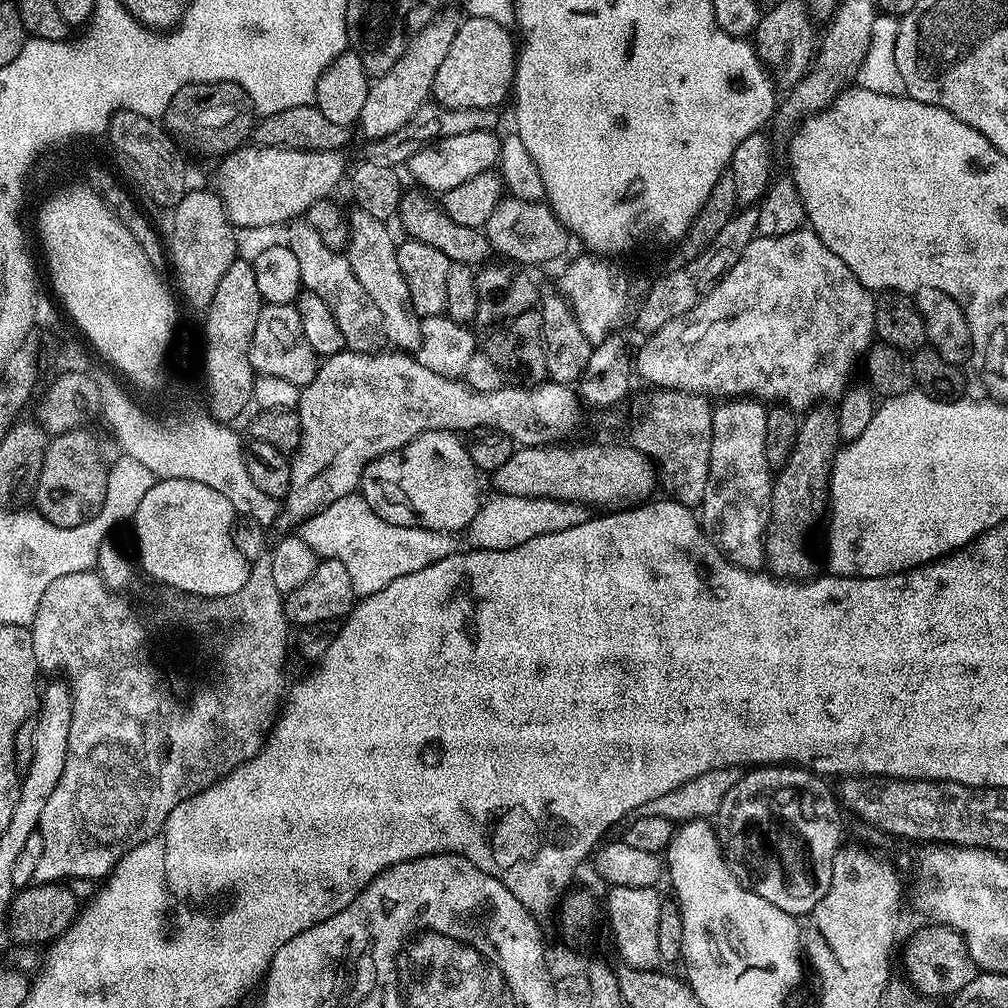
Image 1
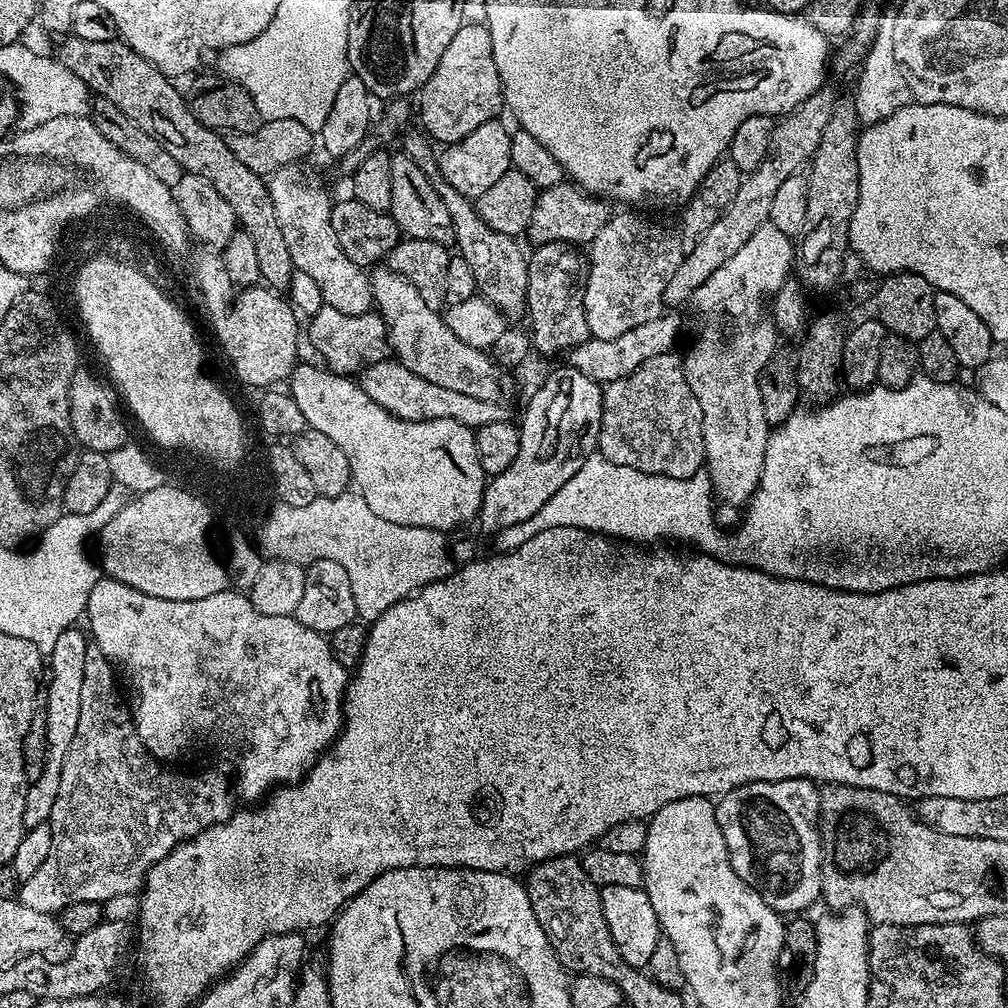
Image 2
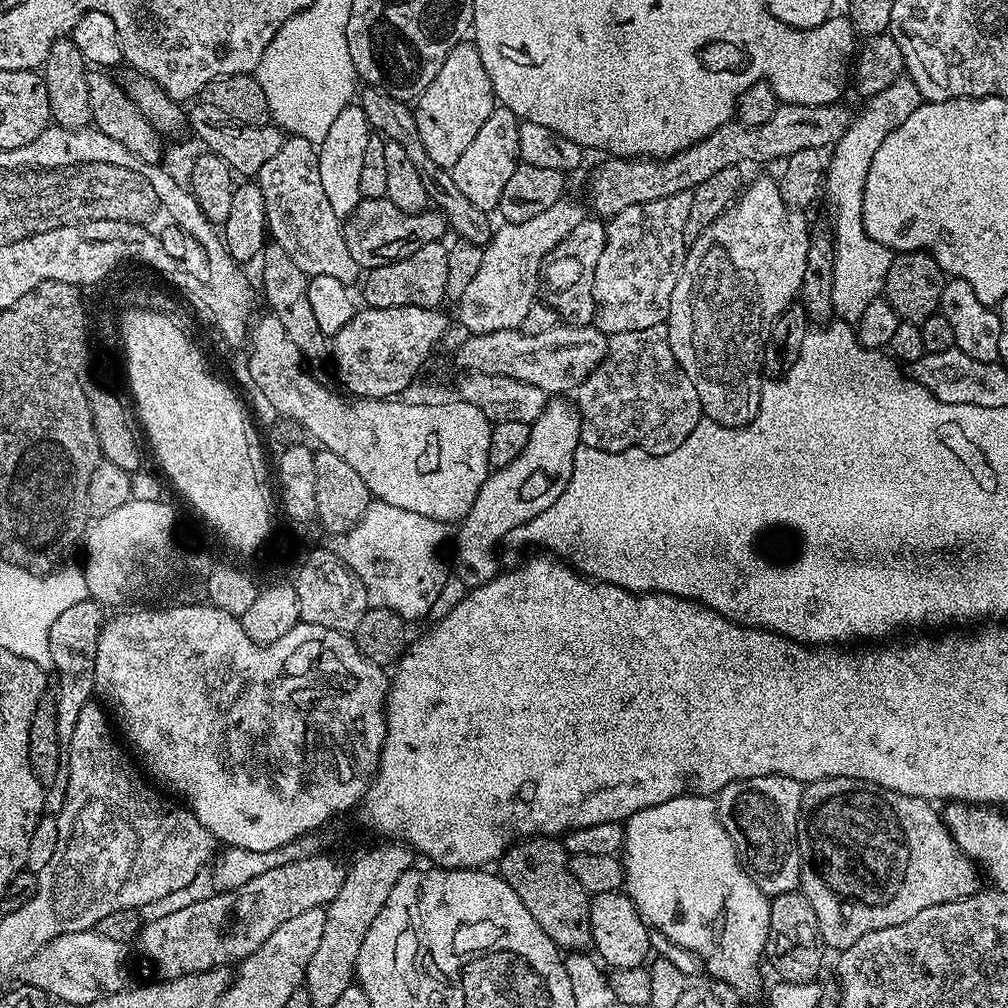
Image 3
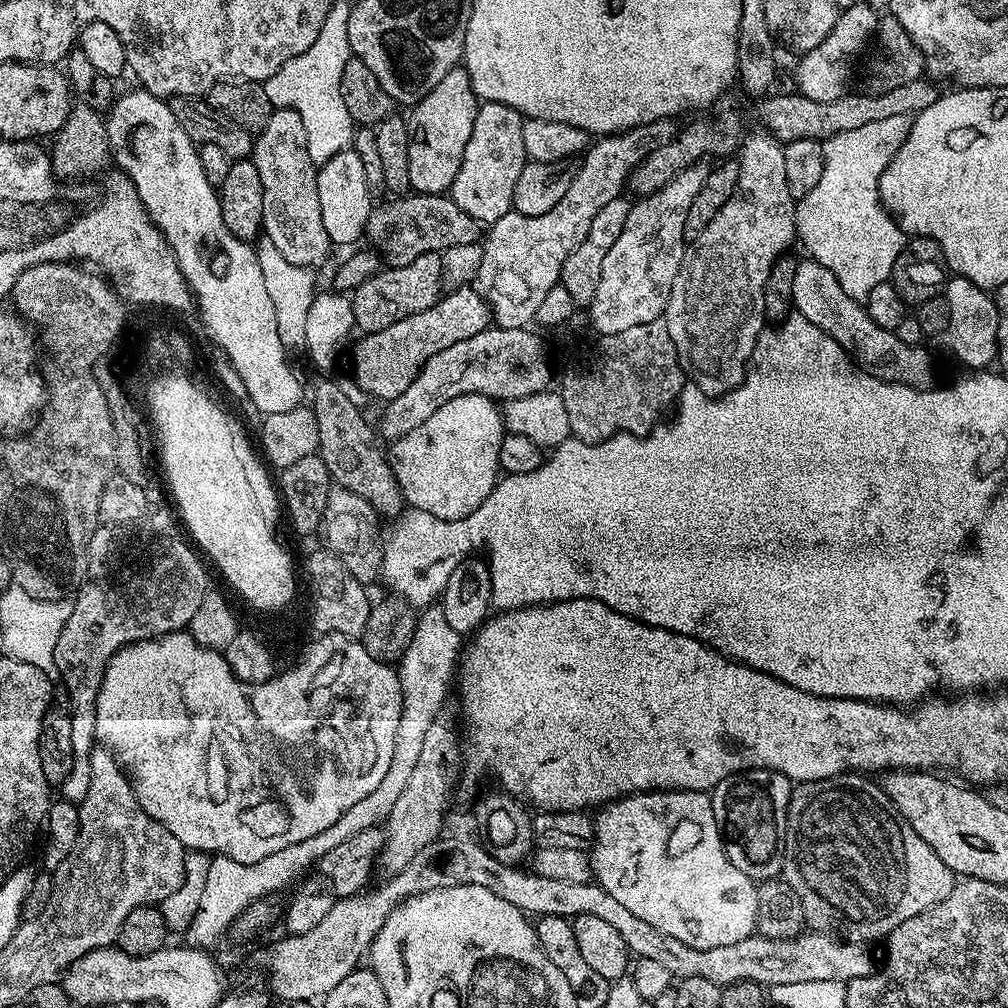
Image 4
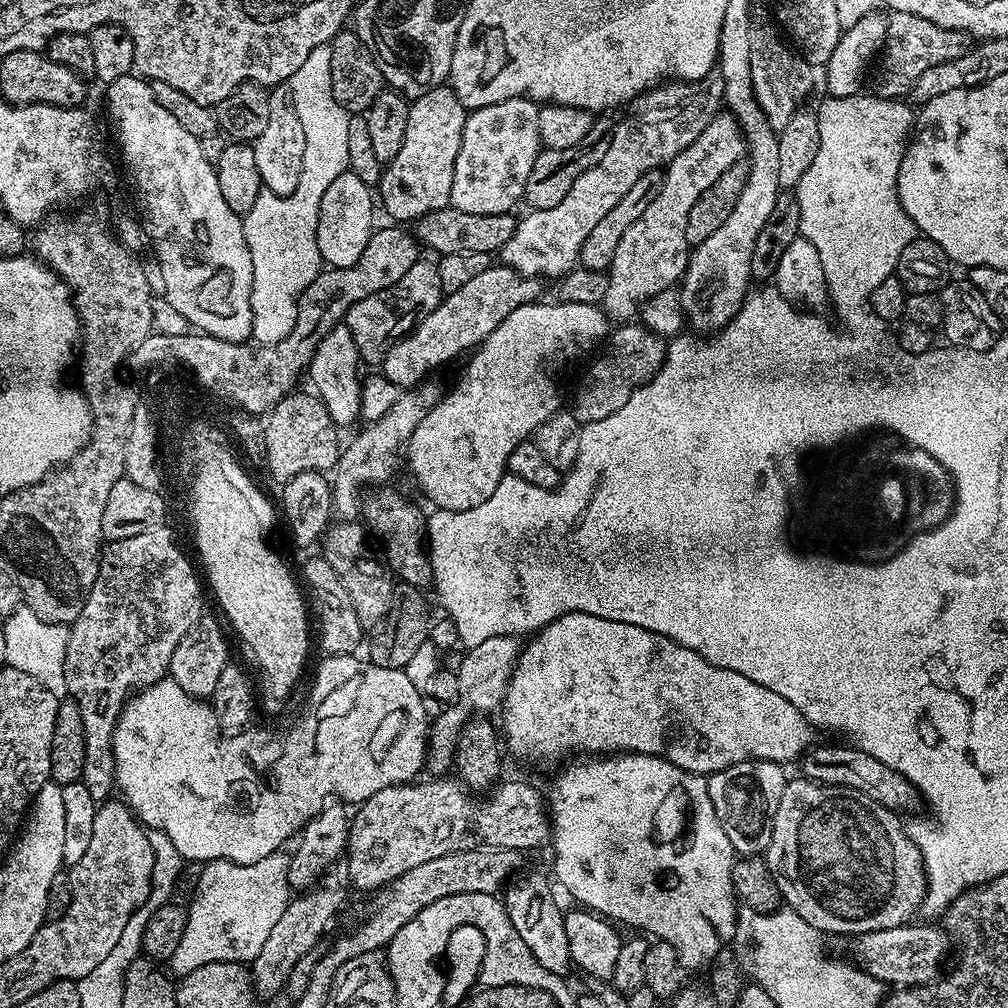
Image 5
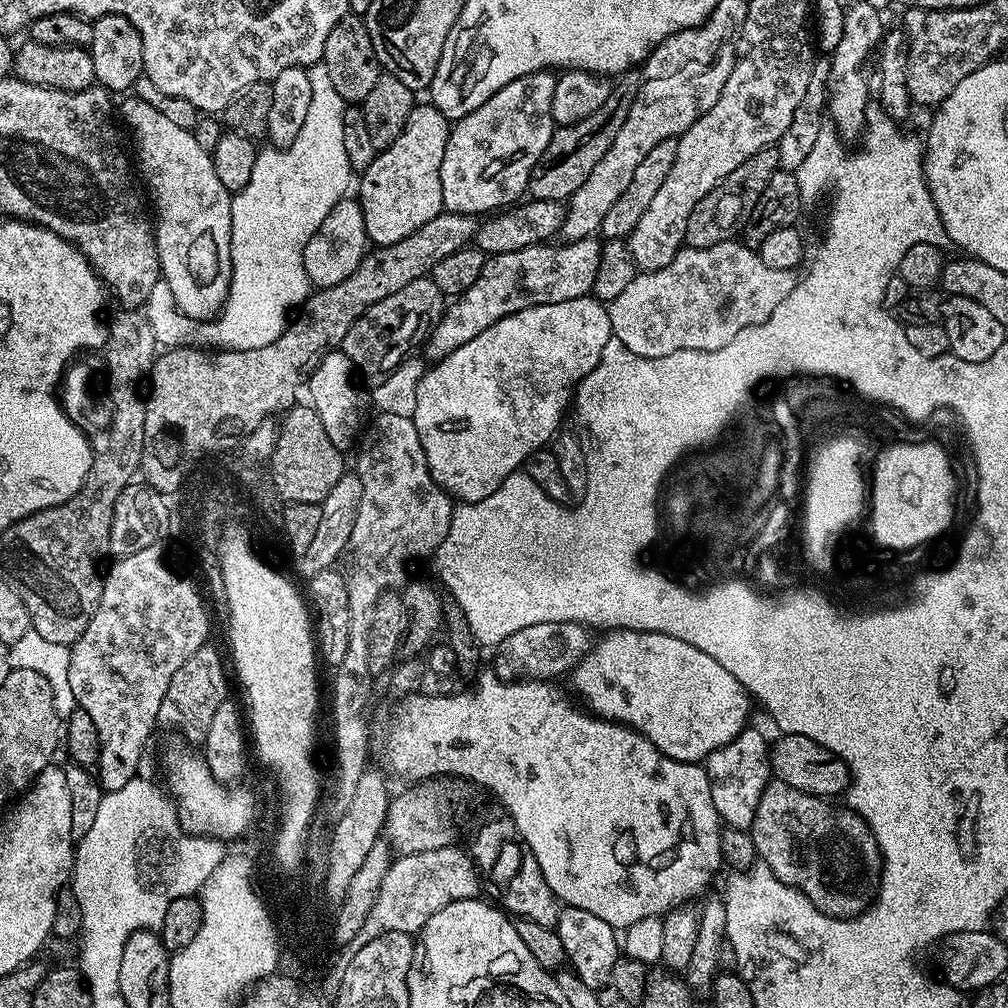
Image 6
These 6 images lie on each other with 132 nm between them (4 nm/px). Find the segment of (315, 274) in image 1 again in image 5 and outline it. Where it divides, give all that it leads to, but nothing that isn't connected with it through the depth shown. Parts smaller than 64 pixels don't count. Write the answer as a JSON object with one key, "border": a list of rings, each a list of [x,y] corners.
{"border":[[[287,83],[275,85],[269,91],[268,97],[270,119],[266,121],[266,130],[262,130],[262,134],[258,134],[258,138],[252,144],[254,159],[258,165],[261,185],[271,195],[289,196],[294,194],[298,178],[302,178],[302,154],[306,154],[306,133],[302,131],[302,122],[294,110],[294,94],[288,89]]]}

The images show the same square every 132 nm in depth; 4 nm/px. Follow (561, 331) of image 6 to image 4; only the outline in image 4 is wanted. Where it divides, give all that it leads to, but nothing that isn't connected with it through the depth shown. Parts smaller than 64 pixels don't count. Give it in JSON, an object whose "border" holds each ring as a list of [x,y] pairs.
{"border":[[[476,392],[469,396],[459,396],[446,406],[434,410],[422,426],[410,430],[401,440],[391,445],[391,466],[400,487],[405,505],[434,514],[443,520],[461,520],[466,514],[474,514],[482,502],[496,489],[500,472],[500,447],[506,434],[504,418],[497,401],[490,396],[480,396]]]}

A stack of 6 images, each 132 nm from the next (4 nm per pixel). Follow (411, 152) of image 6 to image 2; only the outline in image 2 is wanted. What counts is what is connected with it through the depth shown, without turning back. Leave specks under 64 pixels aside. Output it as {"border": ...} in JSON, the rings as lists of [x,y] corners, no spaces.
{"border":[[[465,22],[446,45],[434,74],[419,89],[419,127],[437,145],[456,144],[466,134],[478,130],[486,122],[497,119],[505,107],[504,87],[498,78],[498,66],[494,62],[494,46],[487,23]]]}

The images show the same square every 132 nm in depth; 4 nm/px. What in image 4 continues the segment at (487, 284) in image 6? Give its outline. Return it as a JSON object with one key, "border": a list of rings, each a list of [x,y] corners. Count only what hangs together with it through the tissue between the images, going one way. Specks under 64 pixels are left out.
{"border":[[[475,287],[458,288],[441,295],[440,301],[430,310],[422,310],[422,314],[410,314],[410,318],[402,318],[402,322],[394,322],[394,326],[386,326],[386,330],[369,332],[355,341],[352,352],[352,376],[356,384],[368,396],[379,402],[387,402],[398,398],[410,382],[422,370],[422,366],[438,350],[446,350],[446,346],[454,346],[454,342],[462,342],[466,338],[474,338],[474,334],[482,334],[493,323],[492,314],[488,311],[488,303],[477,294]]]}

